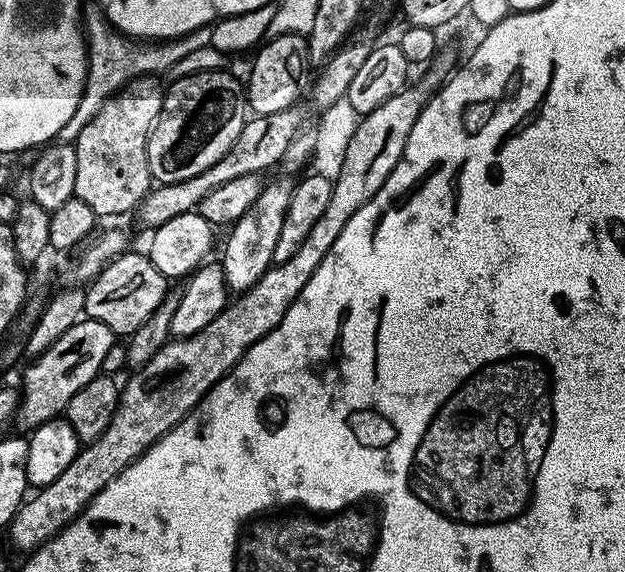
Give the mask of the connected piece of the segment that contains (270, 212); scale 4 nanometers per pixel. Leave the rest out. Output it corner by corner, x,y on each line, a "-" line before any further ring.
278,178
270,183
267,181
261,187
259,197
246,210
246,214
242,214
242,217
227,229
228,241
224,244
222,267
225,285
233,293
239,294
254,286
254,282
262,278
265,270
272,267
274,246
278,243
278,234
282,230
282,222
285,221
286,210
289,209
294,188
293,179

